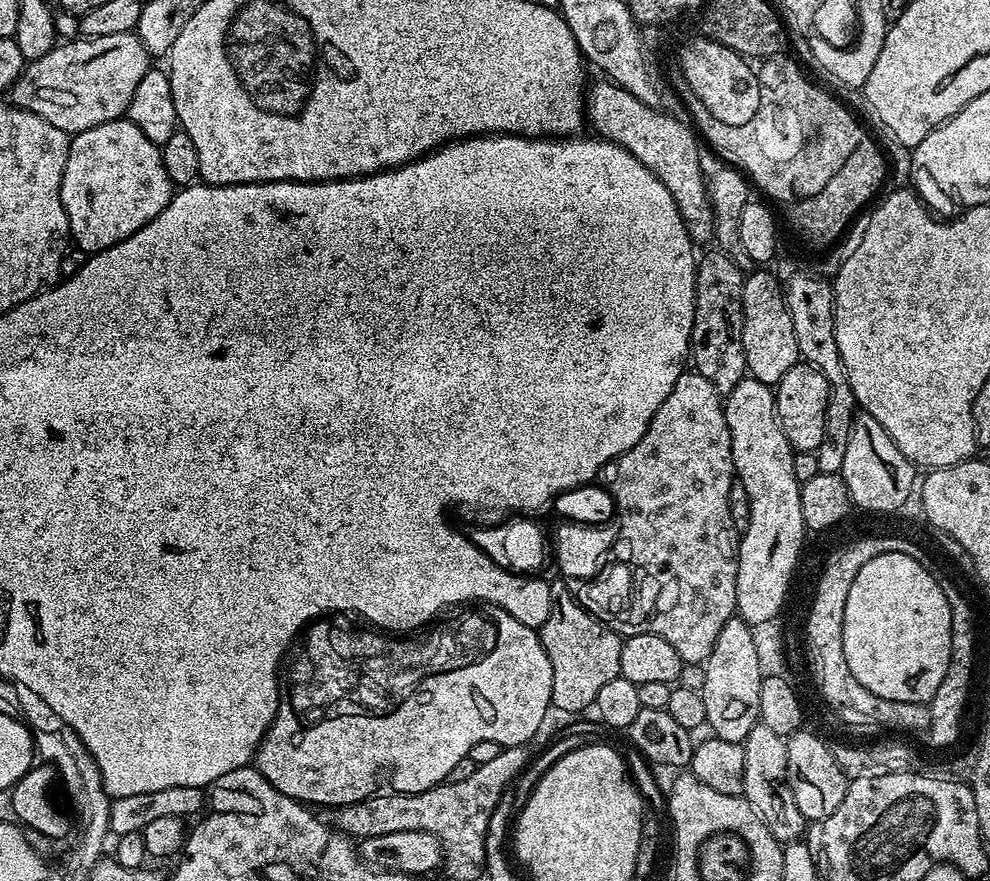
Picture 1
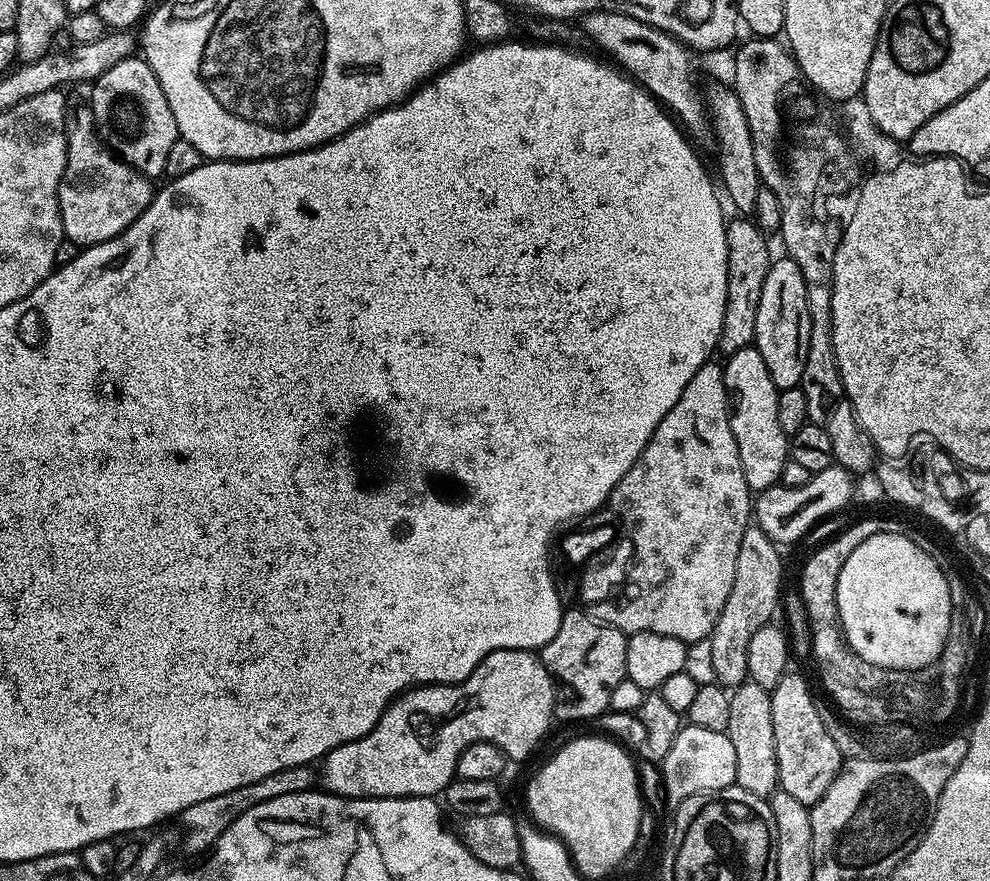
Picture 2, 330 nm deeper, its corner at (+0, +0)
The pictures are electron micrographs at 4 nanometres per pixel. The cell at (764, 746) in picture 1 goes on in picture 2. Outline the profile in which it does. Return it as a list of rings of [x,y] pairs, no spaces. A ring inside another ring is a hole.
[[[752,683],[739,685],[730,695],[730,722],[727,734],[730,742],[734,742],[734,754],[738,758],[735,787],[768,798],[777,791],[780,783],[774,746],[774,696],[769,689],[767,692],[762,685]]]

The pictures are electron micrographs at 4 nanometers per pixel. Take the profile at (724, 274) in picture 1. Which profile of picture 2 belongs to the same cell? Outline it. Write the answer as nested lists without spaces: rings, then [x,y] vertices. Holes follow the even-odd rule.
[[[735,218],[727,221],[726,246],[728,247],[728,289],[726,314],[722,318],[719,351],[731,354],[749,347],[756,339],[758,298],[762,298],[762,282],[772,265],[773,253],[768,253],[768,240],[759,224],[752,218]]]

